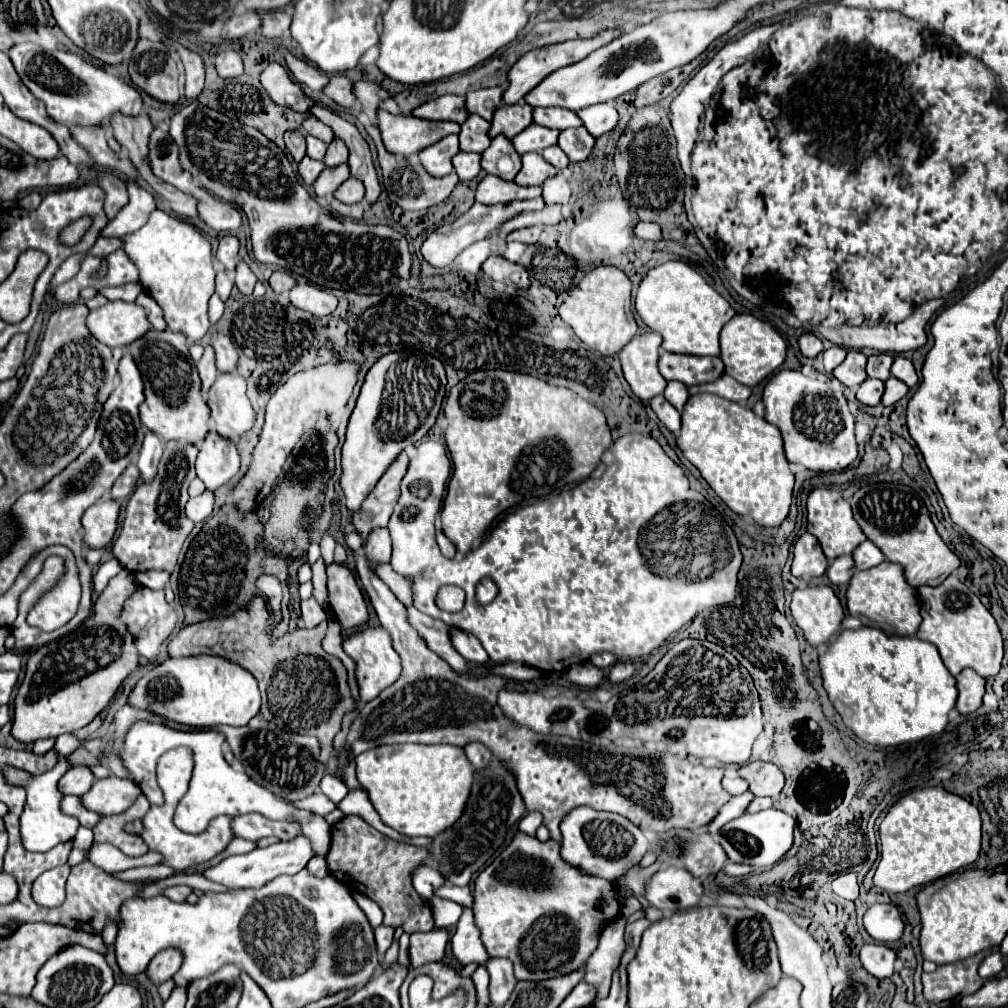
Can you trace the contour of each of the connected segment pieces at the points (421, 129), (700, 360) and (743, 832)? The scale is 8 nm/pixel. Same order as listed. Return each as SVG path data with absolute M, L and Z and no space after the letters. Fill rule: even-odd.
M383 109L377 113L377 117L385 147L403 157L423 151L449 133L461 131L461 125L453 121L427 121L413 115L391 115Z
M663 353L659 357L659 371L667 381L681 381L687 387L715 381L723 375L721 357L695 357L695 355L677 355Z
M771 807L771 809L765 809L765 811L757 811L757 813L745 813L745 815L733 819L733 821L729 821L727 825L721 827L719 841L729 855L729 861L751 865L751 867L757 867L757 869L759 867L769 869L791 849L793 829L795 829L793 817Z

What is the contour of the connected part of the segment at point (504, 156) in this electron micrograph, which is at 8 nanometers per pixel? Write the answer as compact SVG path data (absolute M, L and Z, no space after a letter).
M497 135L483 151L481 167L491 175L499 175L501 179L515 179L521 169L521 157L517 155L511 139L507 139L505 135Z

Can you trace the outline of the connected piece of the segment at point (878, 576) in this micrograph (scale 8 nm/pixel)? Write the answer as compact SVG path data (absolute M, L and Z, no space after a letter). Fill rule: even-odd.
M883 561L877 567L859 571L851 577L847 589L847 611L853 617L859 617L863 625L877 627L883 629L885 633L895 633L895 635L915 635L921 625L917 589L913 589L905 581L903 569L891 561Z

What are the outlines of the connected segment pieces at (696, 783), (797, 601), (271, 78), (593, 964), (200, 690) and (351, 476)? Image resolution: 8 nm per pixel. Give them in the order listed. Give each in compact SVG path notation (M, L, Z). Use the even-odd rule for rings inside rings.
M353 551L353 557L359 581L369 595L381 625L389 631L393 649L403 659L401 677L373 701L365 703L353 719L347 733L347 743L353 755L395 743L449 743L461 747L469 741L479 741L505 765L509 755L509 767L517 777L517 787L527 811L543 813L543 825L555 841L561 841L561 819L581 805L597 811L619 813L637 827L649 827L655 833L663 833L671 829L707 827L719 809L731 799L731 795L721 787L723 769L693 765L669 751L635 747L603 749L571 737L541 735L515 725L511 719L501 715L497 705L497 693L505 689L507 679L495 675L475 681L459 677L441 657L429 651L425 641L413 631L403 603L373 573L365 555L361 551ZM637 785L647 789L647 807L631 799Z
M827 585L805 587L793 591L791 613L795 623L801 627L807 643L821 645L827 643L841 627L845 615L841 601Z
M273 61L265 67L265 71L259 75L259 81L261 85L267 89L269 97L277 103L277 105L283 105L283 107L289 107L293 111L305 111L309 113L309 109L313 107L313 99L307 97L299 83L293 81L293 77L287 73L287 69Z
M620 916L606 926L601 933L599 947L593 951L593 955L587 961L583 981L595 987L597 991L595 1001L605 999L605 995L609 995L613 971L619 967L621 955L625 953L626 921L624 920L626 918Z
M197 655L165 659L155 665L137 681L127 697L127 705L197 729L215 725L243 727L259 713L261 697L255 677L237 663L215 655Z
M391 353L391 355L381 355L377 363L371 365L369 373L365 375L365 383L361 387L357 405L353 409L353 415L349 419L347 427L347 439L343 445L343 475L341 475L341 489L345 493L345 505L347 509L361 509L361 503L367 499L371 489L377 485L389 463L407 447L425 437L425 433L433 427L443 397L445 397L445 365L441 359L433 355L403 355L403 353Z

